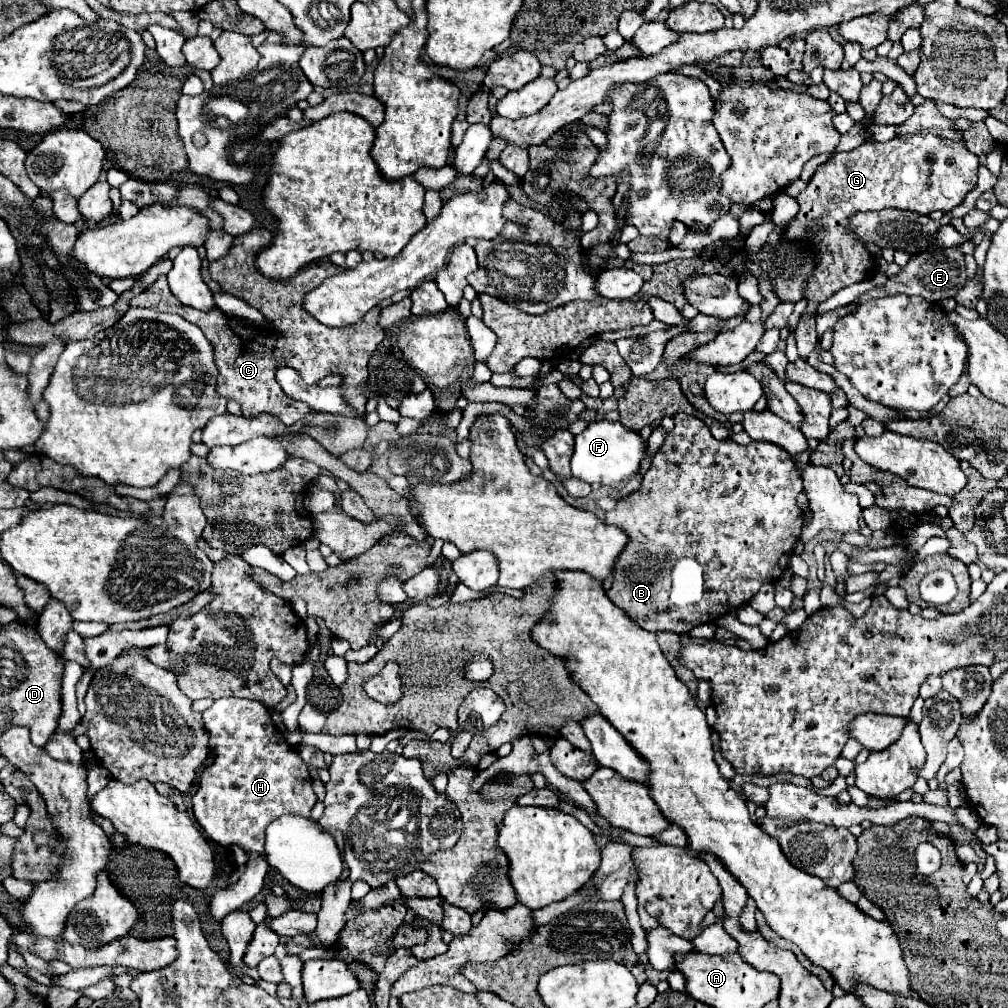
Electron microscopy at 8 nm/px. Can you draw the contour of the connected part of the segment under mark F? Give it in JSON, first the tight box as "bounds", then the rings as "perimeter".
{"bounds":[570,422,654,486],"perimeter":[[[592,422],[588,428],[576,436],[574,456],[570,460],[572,474],[588,484],[602,484],[602,486],[616,486],[642,470],[642,464],[654,458],[648,452],[648,440],[644,440],[636,430],[626,428],[620,422]]]}

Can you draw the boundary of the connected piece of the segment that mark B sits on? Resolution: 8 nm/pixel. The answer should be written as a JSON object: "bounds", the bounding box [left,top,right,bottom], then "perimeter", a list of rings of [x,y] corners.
{"bounds":[604,414,804,634],"perimeter":[[[688,414],[674,416],[674,422],[676,422],[676,428],[672,432],[668,432],[668,438],[662,444],[662,452],[658,452],[658,456],[652,460],[650,470],[644,474],[642,488],[638,492],[630,494],[628,498],[618,500],[616,508],[612,512],[606,512],[604,522],[622,528],[630,536],[630,544],[626,546],[626,552],[622,552],[622,556],[618,558],[616,578],[604,580],[604,590],[606,590],[608,598],[618,608],[622,608],[644,630],[650,630],[650,632],[672,630],[676,634],[682,634],[682,632],[690,632],[698,624],[704,624],[704,622],[712,624],[714,620],[724,616],[728,610],[736,610],[736,608],[744,606],[764,584],[776,582],[782,576],[782,572],[790,564],[790,556],[800,538],[802,512],[796,506],[796,496],[804,490],[804,486],[802,486],[802,476],[798,474],[790,454],[772,442],[750,442],[748,446],[740,446],[730,438],[716,440],[710,434],[710,428],[700,418],[688,416]]]}

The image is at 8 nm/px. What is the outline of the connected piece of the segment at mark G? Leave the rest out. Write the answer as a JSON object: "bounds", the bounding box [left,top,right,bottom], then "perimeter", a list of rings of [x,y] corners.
{"bounds":[784,130,980,312],"perimeter":[[[922,130],[916,134],[908,134],[908,136],[896,136],[890,142],[870,140],[850,152],[836,152],[834,156],[830,156],[828,162],[818,166],[818,170],[812,176],[812,180],[808,182],[806,190],[802,190],[796,198],[800,204],[800,212],[796,214],[796,218],[792,220],[792,224],[788,226],[788,230],[784,234],[788,240],[810,238],[818,244],[818,268],[816,268],[814,276],[810,278],[810,284],[806,286],[806,292],[804,292],[804,296],[808,298],[806,312],[816,310],[818,304],[822,304],[824,300],[828,300],[842,288],[862,282],[866,278],[866,274],[872,272],[876,266],[876,260],[866,250],[866,246],[858,244],[858,240],[854,240],[854,236],[850,236],[850,232],[844,224],[854,212],[906,208],[910,212],[924,214],[924,216],[928,216],[932,210],[940,210],[946,214],[946,212],[954,210],[956,206],[960,206],[964,202],[966,194],[976,188],[978,166],[980,166],[978,156],[968,152],[964,140],[946,140],[938,134],[934,134],[932,130]]]}

